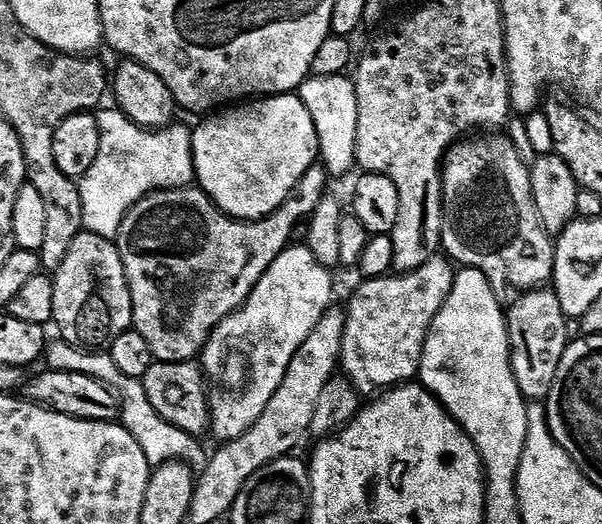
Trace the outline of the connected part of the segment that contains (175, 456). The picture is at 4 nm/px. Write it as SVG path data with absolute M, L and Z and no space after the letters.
M59 337L53 339L53 343L51 340L46 347L47 366L53 371L73 371L82 373L86 377L94 377L100 383L105 383L107 387L112 388L118 396L119 422L123 423L127 431L131 433L134 441L138 441L142 453L146 453L149 467L155 469L164 463L177 461L196 465L196 462L199 464L205 458L204 451L200 448L201 440L197 436L186 433L180 427L170 425L170 421L163 419L154 409L154 405L150 405L143 382L126 377L126 373L122 373L118 370L118 365L114 365L111 354L100 349L74 347Z

